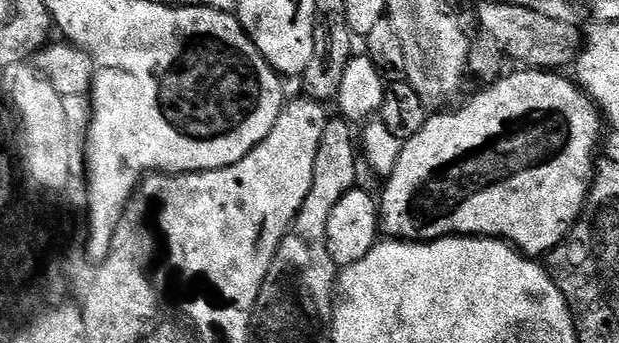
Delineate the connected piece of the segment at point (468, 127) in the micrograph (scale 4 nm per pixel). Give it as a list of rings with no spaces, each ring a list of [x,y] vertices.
[[[521,68],[518,74],[506,73],[496,82],[486,85],[482,94],[477,94],[473,102],[466,104],[462,110],[453,110],[450,114],[437,114],[426,117],[425,127],[415,136],[404,139],[401,155],[395,168],[387,175],[389,182],[385,191],[379,194],[381,225],[384,233],[393,240],[412,240],[415,242],[434,242],[436,238],[452,238],[454,236],[484,236],[486,238],[504,238],[516,246],[522,253],[530,256],[548,255],[569,234],[569,229],[581,219],[585,211],[585,201],[589,198],[589,189],[593,186],[593,175],[597,158],[597,145],[601,142],[602,111],[597,102],[576,81],[560,78],[557,72]]]

